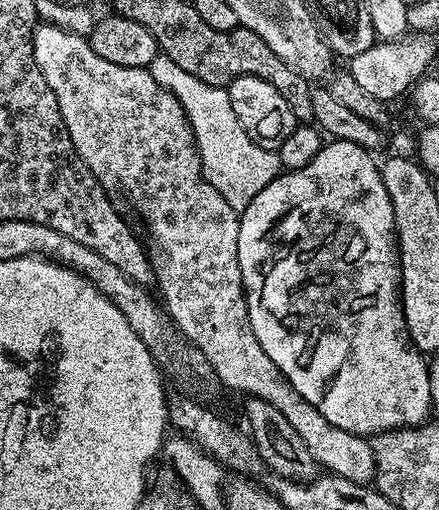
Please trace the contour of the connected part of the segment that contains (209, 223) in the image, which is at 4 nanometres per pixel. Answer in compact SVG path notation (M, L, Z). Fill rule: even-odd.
M40 22L37 23L36 29L32 31L32 49L34 50L34 58L38 62L38 70L42 70L42 78L46 78L46 86L50 86L50 90L54 90L54 98L58 98L58 110L62 110L66 130L74 142L74 150L80 155L84 165L94 174L94 178L98 178L98 182L103 188L108 189L109 193L112 194L125 192L136 203L141 218L148 223L148 232L152 235L153 240L152 248L150 244L150 259L156 273L156 284L158 289L160 288L161 293L159 292L159 295L162 297L162 303L168 317L176 323L178 330L190 343L198 346L198 350L202 350L202 354L206 354L210 366L216 372L217 381L221 385L224 383L226 387L233 388L236 392L244 392L245 397L257 396L266 402L270 402L270 406L277 408L286 417L286 422L290 422L290 426L294 426L294 430L298 432L302 442L306 442L306 450L310 450L310 454L316 459L317 465L325 473L341 476L355 484L371 485L376 474L376 463L374 462L371 443L365 437L355 436L354 433L346 430L338 430L338 426L326 422L326 418L322 418L322 414L318 414L318 410L314 406L310 406L310 402L306 402L306 398L302 398L302 394L298 394L298 390L294 390L294 386L290 386L290 382L280 373L278 366L274 366L274 362L270 362L270 354L266 354L266 350L262 350L262 346L258 343L258 338L254 338L254 326L250 326L250 314L244 297L242 270L238 266L238 226L240 225L240 218L230 206L230 202L226 202L226 198L222 198L222 194L218 194L218 190L214 190L214 186L210 186L210 182L204 177L204 168L200 165L200 152L196 149L196 139L178 98L174 98L174 94L170 94L170 90L158 86L158 82L148 73L147 68L114 66L114 62L106 62L106 58L94 54L91 43L81 33L67 32L53 24Z

